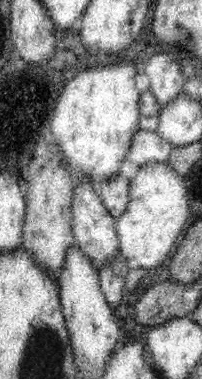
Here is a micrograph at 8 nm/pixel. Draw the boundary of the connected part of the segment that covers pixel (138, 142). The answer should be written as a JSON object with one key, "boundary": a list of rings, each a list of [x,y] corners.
{"boundary":[[[140,128],[133,135],[126,159],[140,167],[150,162],[168,162],[171,151],[172,145],[164,141],[157,131]]]}

